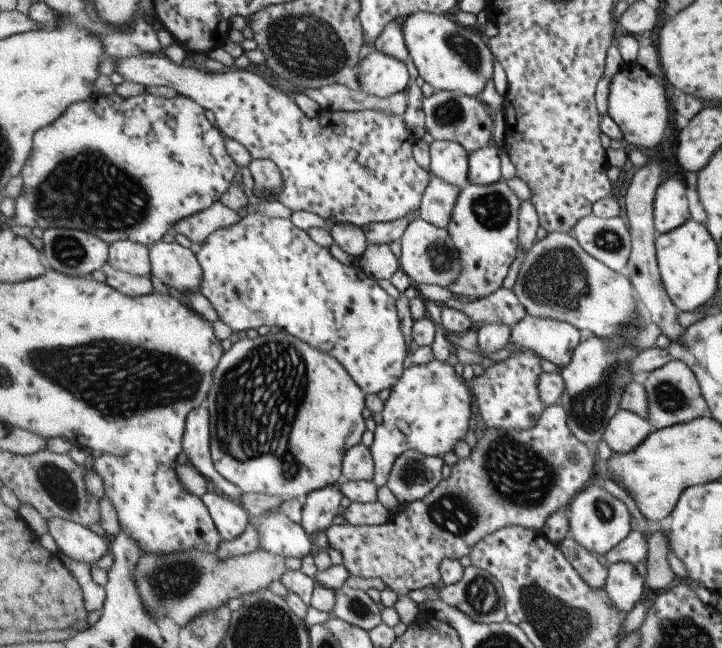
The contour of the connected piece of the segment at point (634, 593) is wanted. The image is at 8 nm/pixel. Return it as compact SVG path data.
M619 562L608 567L609 575L603 590L611 596L619 612L631 613L631 610L643 600L646 594L646 578L643 578L631 562Z

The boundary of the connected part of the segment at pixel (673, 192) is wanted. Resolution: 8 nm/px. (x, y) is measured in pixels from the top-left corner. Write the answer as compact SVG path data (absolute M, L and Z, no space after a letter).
M666 180L659 186L654 203L654 222L659 234L668 234L691 219L687 186L679 180Z

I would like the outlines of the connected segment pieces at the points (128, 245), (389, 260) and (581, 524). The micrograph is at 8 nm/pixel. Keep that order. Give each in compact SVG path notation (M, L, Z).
M131 240L116 241L110 245L108 263L120 272L133 275L151 276L150 248Z
M387 244L372 245L366 256L359 258L360 266L368 276L390 280L401 269L400 258L393 254Z
M590 482L569 505L568 519L572 537L589 552L602 556L618 547L633 531L631 512L627 504L622 504L621 500L616 500L615 496L611 496L607 490L593 482Z

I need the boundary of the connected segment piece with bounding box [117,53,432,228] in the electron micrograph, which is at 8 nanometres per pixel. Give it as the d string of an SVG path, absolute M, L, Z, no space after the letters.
M145 53L138 57L124 57L118 61L119 74L123 76L125 80L139 83L146 86L169 86L173 88L177 94L186 96L193 99L197 104L201 104L206 110L210 110L214 113L216 124L219 124L219 128L223 130L223 134L228 138L241 142L254 160L260 160L261 158L269 158L273 160L275 164L279 166L284 178L284 186L281 191L275 195L278 201L280 201L287 208L291 208L293 211L303 210L309 213L318 215L330 225L337 223L350 223L365 228L369 224L383 223L383 222L395 222L395 220L403 220L405 216L413 220L411 217L413 212L420 212L420 206L423 201L427 188L430 186L432 180L431 172L427 172L425 168L415 159L414 147L417 143L417 139L413 136L413 132L407 128L405 124L404 116L393 116L393 114L387 114L387 112L381 112L381 110L365 110L365 111L347 111L347 112L333 112L331 109L322 110L318 118L309 118L305 112L302 112L301 108L297 105L296 97L287 95L283 90L271 86L263 76L258 76L251 70L231 68L229 71L223 73L205 72L205 70L199 70L191 62L186 62L182 65L175 64L173 60L169 59L169 56L164 54Z

